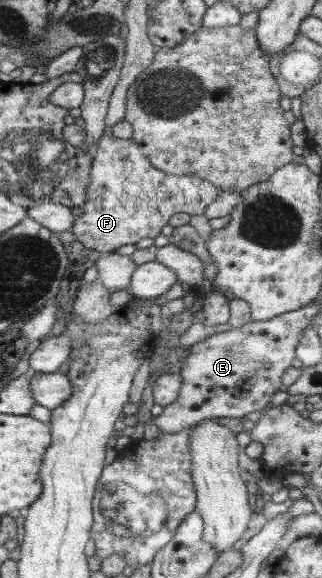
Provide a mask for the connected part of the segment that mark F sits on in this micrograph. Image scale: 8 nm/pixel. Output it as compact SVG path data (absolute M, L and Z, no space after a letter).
M107 132L95 150L88 202L78 212L71 231L89 250L110 253L123 245L135 245L145 237L159 237L175 213L205 214L220 192L200 176L169 175L161 171L134 139L120 139L113 132Z

